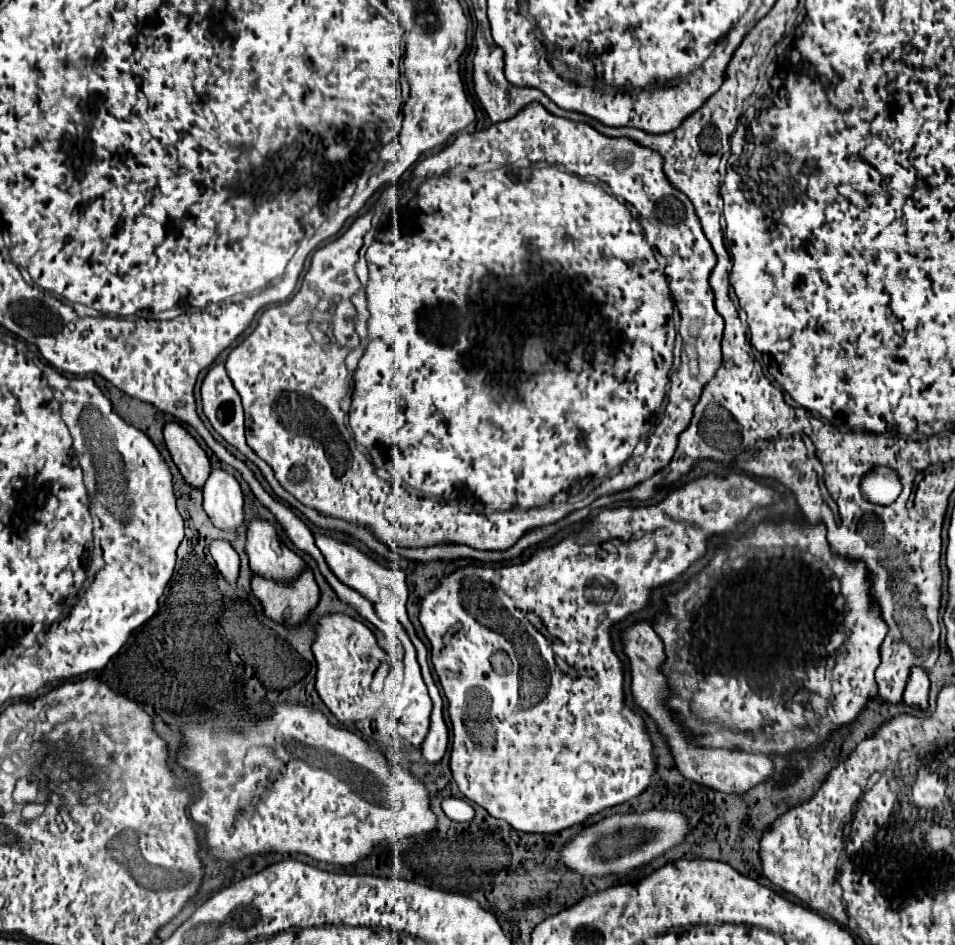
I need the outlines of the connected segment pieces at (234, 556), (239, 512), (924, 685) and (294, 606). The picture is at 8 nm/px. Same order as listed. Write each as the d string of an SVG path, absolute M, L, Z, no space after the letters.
M214 541L210 545L210 553L212 553L222 577L230 585L236 585L236 579L240 575L240 559L238 559L238 553L232 549L232 545L226 541Z
M212 469L204 485L204 511L218 529L234 531L244 525L244 499L238 481L222 471Z
M914 669L910 673L910 679L904 691L904 703L912 709L928 709L928 691L930 691L928 675L920 669Z
M306 569L304 575L300 575L294 583L288 585L280 585L252 575L252 591L262 603L264 615L272 621L280 621L282 613L290 609L290 627L300 627L320 599L320 591L310 569Z

